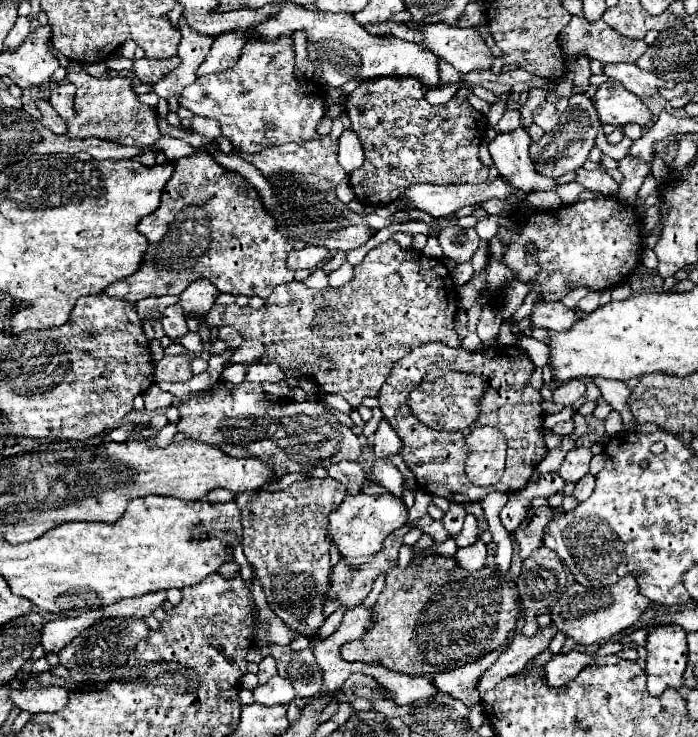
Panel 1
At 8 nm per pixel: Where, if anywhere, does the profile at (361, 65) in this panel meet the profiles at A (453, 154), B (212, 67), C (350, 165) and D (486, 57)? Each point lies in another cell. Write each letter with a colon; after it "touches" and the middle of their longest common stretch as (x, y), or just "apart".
A: touches (401, 76)
B: touches (236, 28)
C: apart
D: touches (429, 49)

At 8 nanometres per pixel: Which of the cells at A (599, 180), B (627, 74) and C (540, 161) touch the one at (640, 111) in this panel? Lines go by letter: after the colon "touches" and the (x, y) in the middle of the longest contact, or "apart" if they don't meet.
A: apart
B: touches (624, 87)
C: touches (597, 113)

